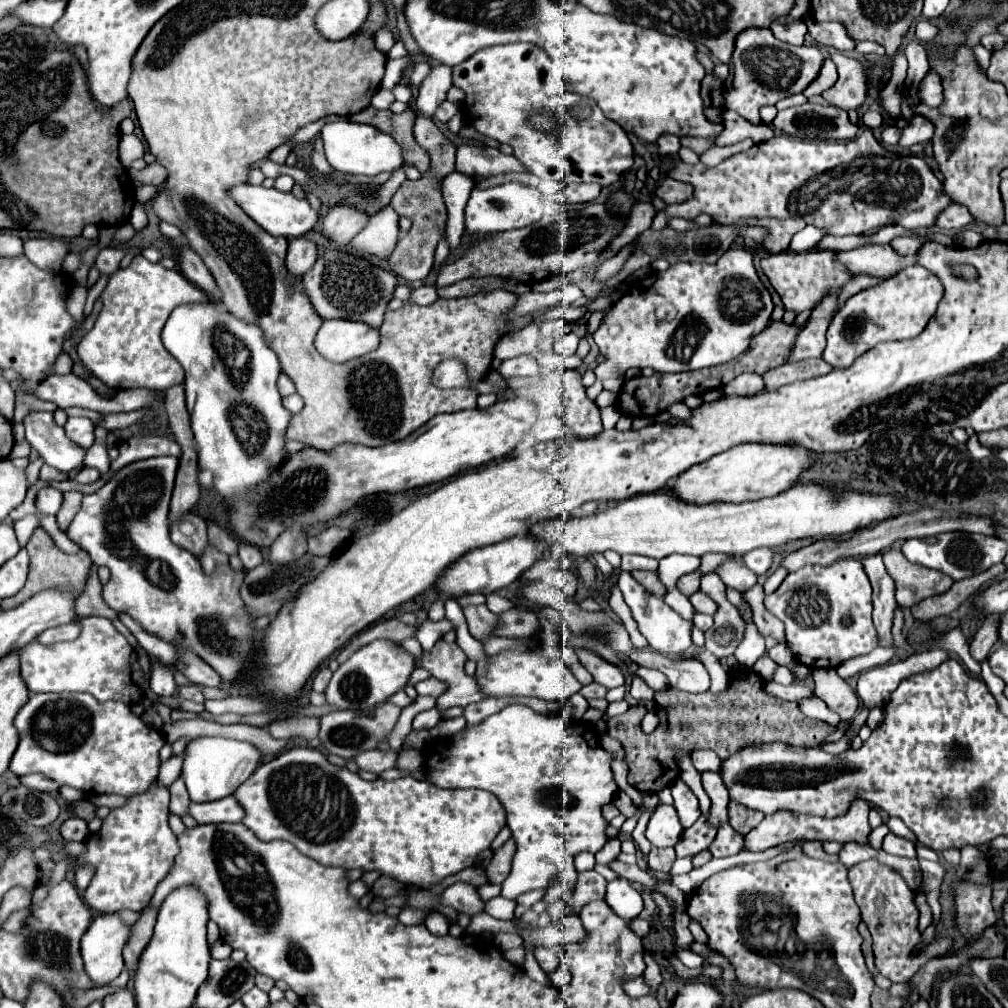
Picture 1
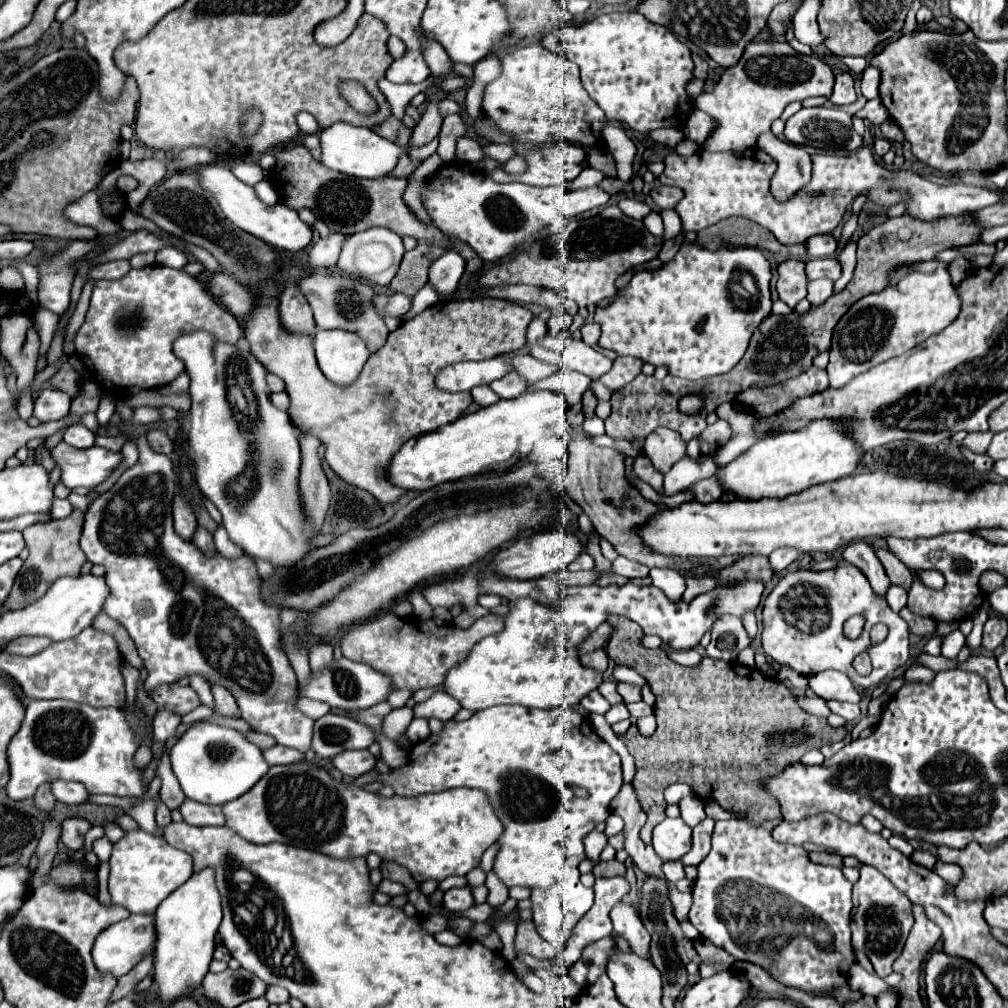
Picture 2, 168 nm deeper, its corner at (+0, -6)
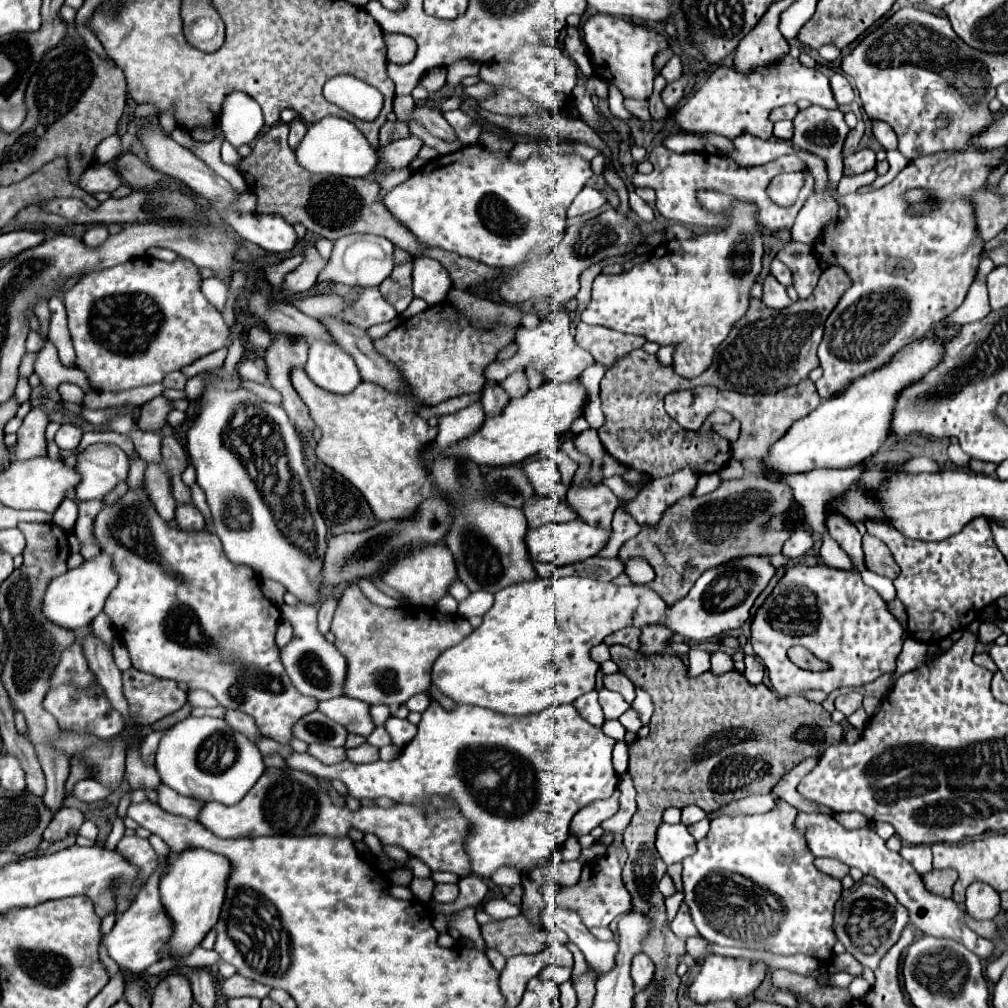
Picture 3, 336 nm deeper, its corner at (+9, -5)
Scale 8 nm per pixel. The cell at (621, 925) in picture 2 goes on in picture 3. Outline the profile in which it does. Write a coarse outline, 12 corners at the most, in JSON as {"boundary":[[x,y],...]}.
{"boundary":[[648,955],[632,957],[630,973],[638,991],[652,981]]}

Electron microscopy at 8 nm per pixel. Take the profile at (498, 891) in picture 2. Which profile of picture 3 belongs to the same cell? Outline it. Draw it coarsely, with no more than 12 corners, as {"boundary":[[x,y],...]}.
{"boundary":[[476,907],[460,911],[450,921],[462,937],[474,941],[476,949],[484,951],[486,943],[480,937],[476,923]]}

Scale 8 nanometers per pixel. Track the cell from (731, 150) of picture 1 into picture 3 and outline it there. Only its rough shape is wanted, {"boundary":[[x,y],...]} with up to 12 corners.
{"boundary":[[792,55],[714,69],[674,121],[682,133],[770,139],[772,109],[838,107],[826,75]]}

